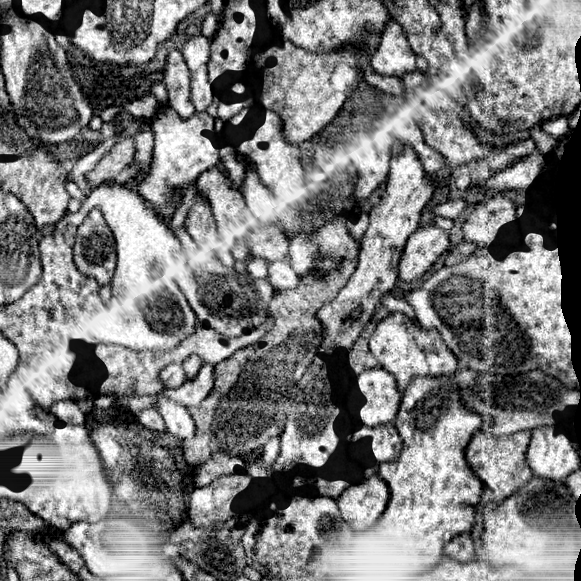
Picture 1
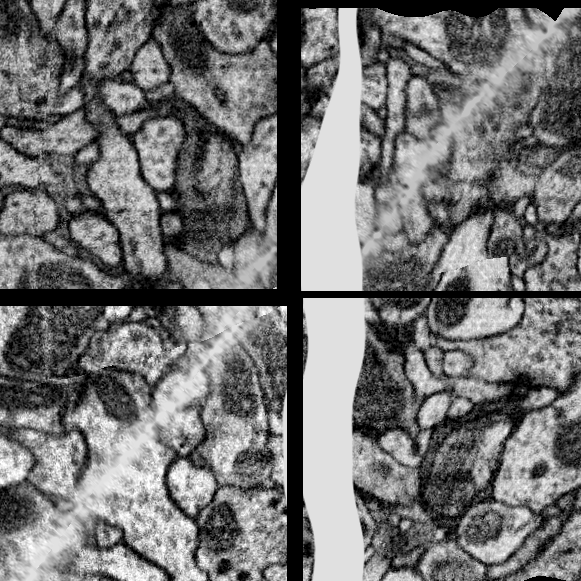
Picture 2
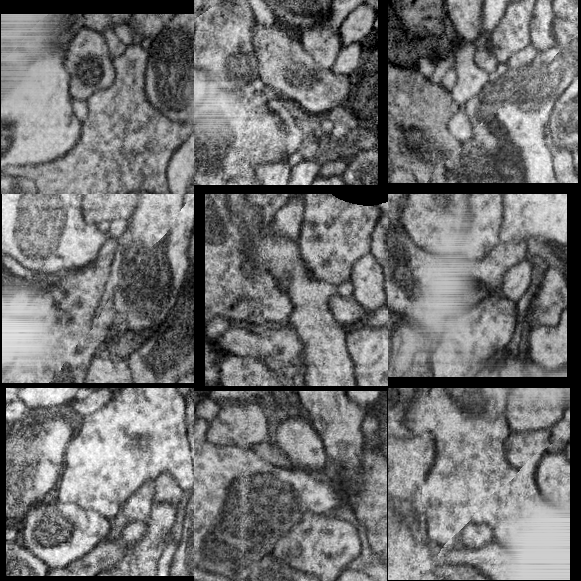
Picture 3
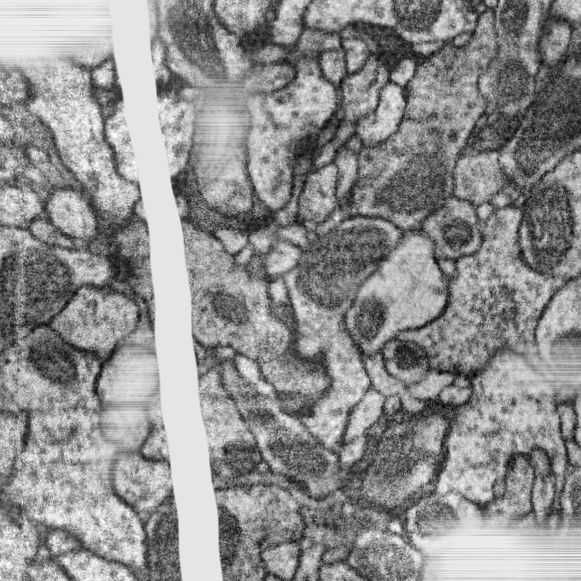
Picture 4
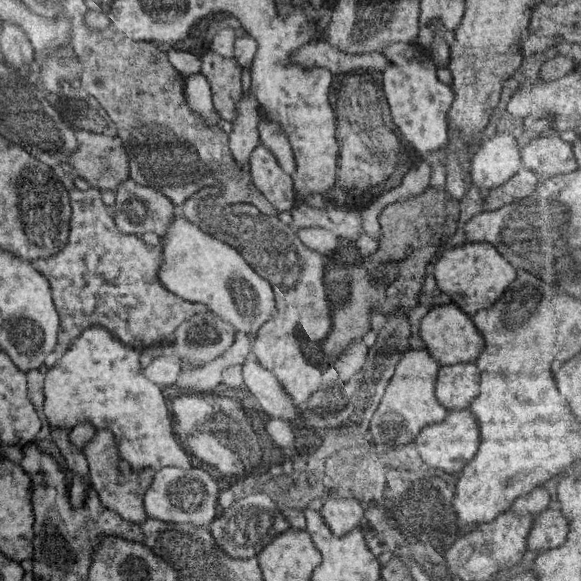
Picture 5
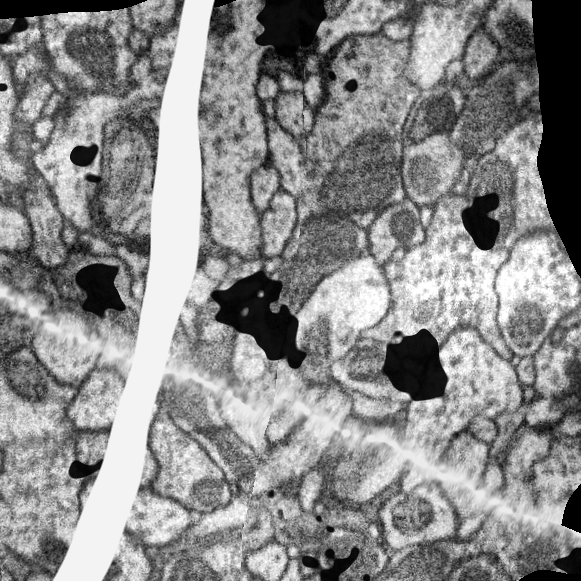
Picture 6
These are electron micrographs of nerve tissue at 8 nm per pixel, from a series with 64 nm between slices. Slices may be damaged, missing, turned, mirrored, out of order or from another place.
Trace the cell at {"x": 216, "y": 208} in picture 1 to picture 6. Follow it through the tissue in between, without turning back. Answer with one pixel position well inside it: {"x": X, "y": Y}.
{"x": 277, "y": 225}

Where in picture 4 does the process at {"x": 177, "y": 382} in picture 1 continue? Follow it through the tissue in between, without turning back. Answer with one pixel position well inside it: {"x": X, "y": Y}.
{"x": 408, "y": 362}

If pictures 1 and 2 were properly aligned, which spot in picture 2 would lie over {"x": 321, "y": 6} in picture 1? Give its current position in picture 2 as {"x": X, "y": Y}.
{"x": 222, "y": 13}

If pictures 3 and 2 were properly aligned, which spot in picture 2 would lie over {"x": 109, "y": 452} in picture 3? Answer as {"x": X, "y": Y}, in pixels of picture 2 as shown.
{"x": 541, "y": 448}

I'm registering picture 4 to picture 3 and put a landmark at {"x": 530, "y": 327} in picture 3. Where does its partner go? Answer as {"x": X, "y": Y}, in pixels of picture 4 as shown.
{"x": 349, "y": 108}

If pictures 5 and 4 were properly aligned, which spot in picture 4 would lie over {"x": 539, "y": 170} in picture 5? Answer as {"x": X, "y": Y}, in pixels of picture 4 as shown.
{"x": 22, "y": 217}

